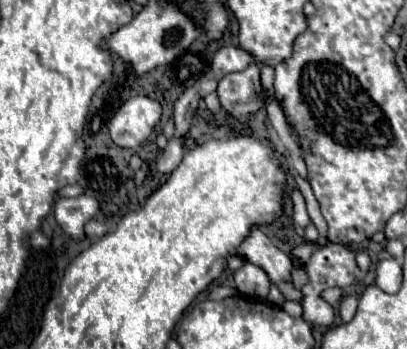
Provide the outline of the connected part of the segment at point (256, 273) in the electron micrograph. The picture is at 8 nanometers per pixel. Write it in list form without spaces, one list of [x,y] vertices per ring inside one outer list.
[[[244,263],[240,269],[236,269],[234,281],[238,285],[238,291],[250,299],[266,299],[272,285],[268,273],[254,263]]]

